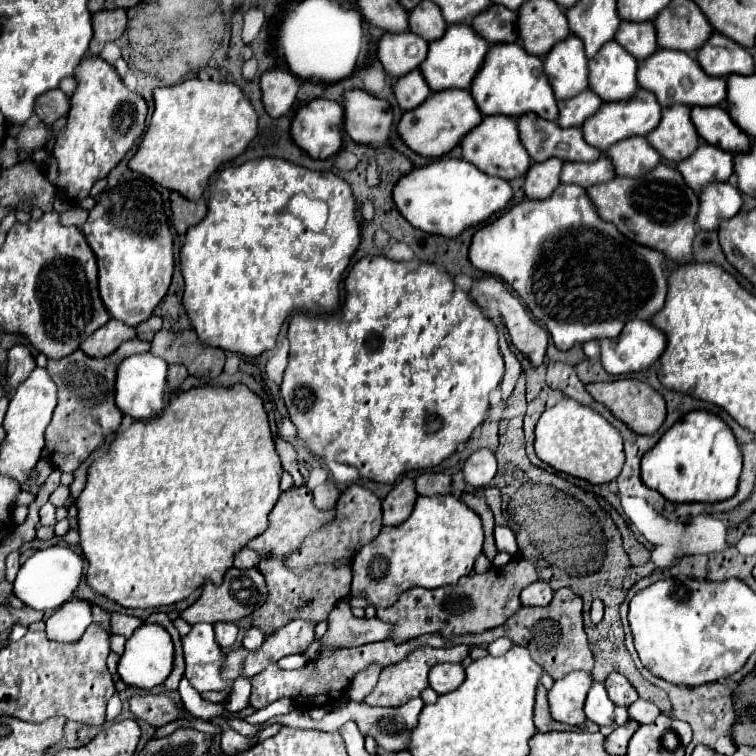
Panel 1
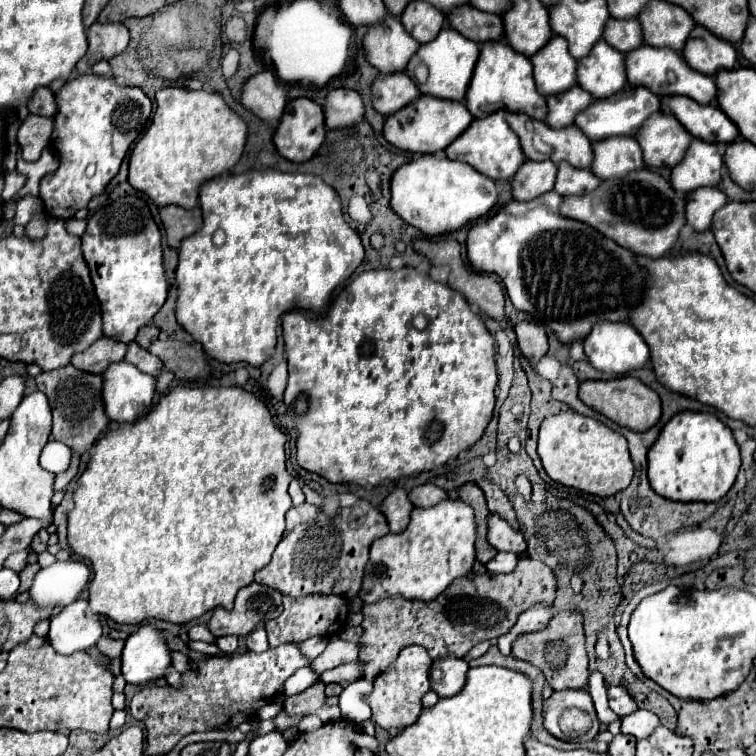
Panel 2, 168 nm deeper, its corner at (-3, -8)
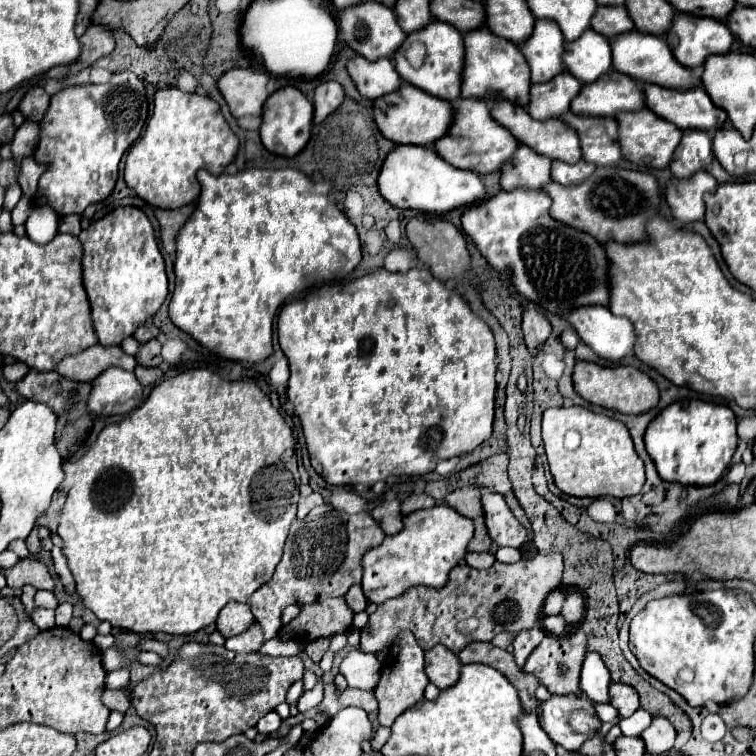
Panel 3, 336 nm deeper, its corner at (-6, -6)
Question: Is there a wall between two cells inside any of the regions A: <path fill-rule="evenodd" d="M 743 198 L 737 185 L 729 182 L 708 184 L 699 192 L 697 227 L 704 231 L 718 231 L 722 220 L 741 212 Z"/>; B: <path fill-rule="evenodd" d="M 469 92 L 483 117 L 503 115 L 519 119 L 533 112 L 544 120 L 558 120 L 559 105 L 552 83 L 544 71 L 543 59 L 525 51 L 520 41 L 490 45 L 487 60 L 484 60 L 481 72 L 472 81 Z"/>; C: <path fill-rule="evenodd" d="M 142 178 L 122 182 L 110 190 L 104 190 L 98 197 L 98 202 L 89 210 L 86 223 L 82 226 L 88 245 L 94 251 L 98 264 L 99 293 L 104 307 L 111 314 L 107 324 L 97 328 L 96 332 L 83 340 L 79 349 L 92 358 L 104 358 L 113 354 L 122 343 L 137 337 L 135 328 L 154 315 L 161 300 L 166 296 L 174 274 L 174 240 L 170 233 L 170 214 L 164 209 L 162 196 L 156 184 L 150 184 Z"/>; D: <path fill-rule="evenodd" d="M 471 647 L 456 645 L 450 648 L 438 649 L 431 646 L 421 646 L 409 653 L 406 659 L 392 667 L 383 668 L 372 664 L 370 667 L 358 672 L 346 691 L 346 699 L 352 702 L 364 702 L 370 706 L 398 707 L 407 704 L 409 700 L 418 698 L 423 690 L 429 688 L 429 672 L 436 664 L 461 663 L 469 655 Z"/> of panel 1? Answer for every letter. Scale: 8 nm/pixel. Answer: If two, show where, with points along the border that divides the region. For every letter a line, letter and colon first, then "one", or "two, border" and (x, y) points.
A: one
B: one
C: two, border (111, 318), (115, 317), (127, 325), (131, 325), (134, 329)
D: two, border (381, 669), (375, 686), (363, 699), (364, 701)

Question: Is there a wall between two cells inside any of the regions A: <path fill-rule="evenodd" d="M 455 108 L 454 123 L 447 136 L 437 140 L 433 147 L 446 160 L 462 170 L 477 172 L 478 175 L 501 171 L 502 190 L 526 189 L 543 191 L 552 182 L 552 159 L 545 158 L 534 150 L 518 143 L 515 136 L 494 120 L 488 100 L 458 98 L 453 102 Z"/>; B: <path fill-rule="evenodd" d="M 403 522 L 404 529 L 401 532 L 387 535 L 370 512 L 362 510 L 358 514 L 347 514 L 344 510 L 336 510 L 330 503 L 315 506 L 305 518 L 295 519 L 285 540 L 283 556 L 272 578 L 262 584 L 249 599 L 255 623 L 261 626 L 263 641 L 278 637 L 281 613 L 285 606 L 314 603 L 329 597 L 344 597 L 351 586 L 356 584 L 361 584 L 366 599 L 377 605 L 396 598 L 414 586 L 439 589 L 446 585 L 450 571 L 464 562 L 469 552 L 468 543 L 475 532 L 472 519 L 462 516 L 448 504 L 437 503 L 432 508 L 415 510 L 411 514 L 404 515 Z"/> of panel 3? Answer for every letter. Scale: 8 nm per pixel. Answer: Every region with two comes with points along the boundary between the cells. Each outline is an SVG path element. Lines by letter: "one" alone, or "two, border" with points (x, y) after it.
A: two, border (520, 144), (511, 157), (501, 170)
B: two, border (387, 535), (362, 557), (361, 566), (363, 574), (361, 583)

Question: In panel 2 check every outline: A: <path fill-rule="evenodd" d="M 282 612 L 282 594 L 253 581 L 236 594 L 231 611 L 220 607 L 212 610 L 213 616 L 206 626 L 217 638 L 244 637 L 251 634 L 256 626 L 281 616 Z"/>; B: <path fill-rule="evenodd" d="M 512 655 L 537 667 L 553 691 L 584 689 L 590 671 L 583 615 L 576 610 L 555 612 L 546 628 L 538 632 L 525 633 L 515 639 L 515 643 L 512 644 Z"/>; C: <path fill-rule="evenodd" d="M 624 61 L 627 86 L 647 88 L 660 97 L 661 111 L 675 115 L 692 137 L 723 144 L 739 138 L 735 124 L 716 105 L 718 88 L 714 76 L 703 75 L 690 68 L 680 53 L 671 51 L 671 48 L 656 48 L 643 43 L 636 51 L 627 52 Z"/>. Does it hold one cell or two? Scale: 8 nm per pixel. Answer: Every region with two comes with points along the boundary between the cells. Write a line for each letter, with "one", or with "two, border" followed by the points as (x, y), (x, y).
A: one
B: one
C: two, border (660, 97), (668, 94), (678, 94), (703, 104), (715, 103)

